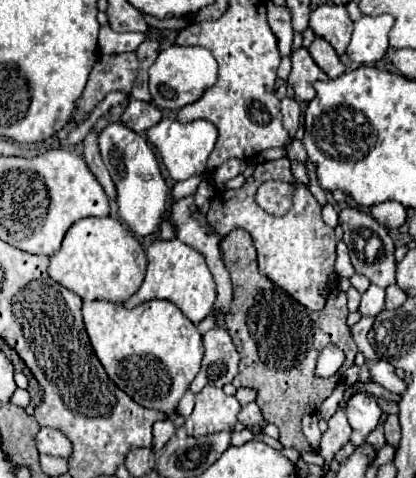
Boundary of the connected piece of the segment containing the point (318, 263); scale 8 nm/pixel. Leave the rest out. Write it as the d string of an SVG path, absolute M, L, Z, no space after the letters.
M270 160L262 162L254 170L254 182L246 182L238 190L222 190L214 196L208 220L212 228L226 236L234 228L244 228L258 250L258 266L260 272L270 278L276 286L286 290L290 296L294 296L300 304L304 304L308 310L322 310L328 298L328 280L334 274L334 262L336 262L336 236L334 230L322 220L320 216L320 204L310 194L308 186L296 188L294 206L286 216L268 216L256 202L254 194L258 186L266 180L284 180L294 182L294 176L290 172L290 160Z

